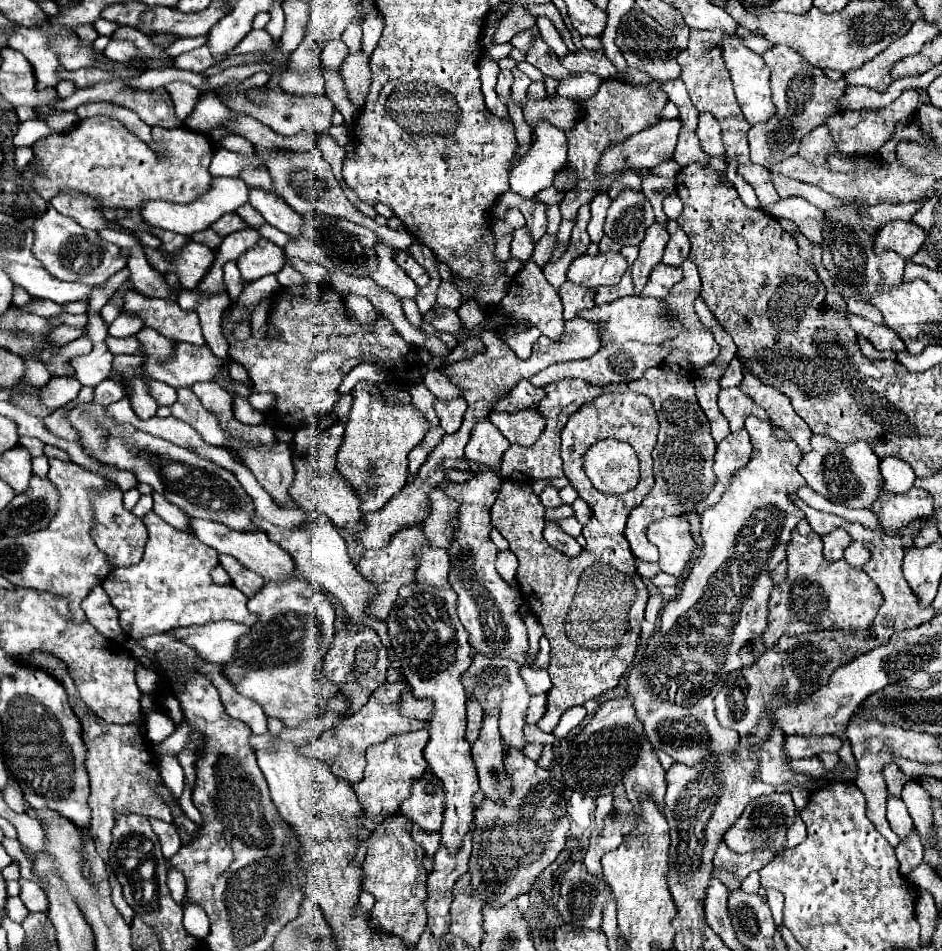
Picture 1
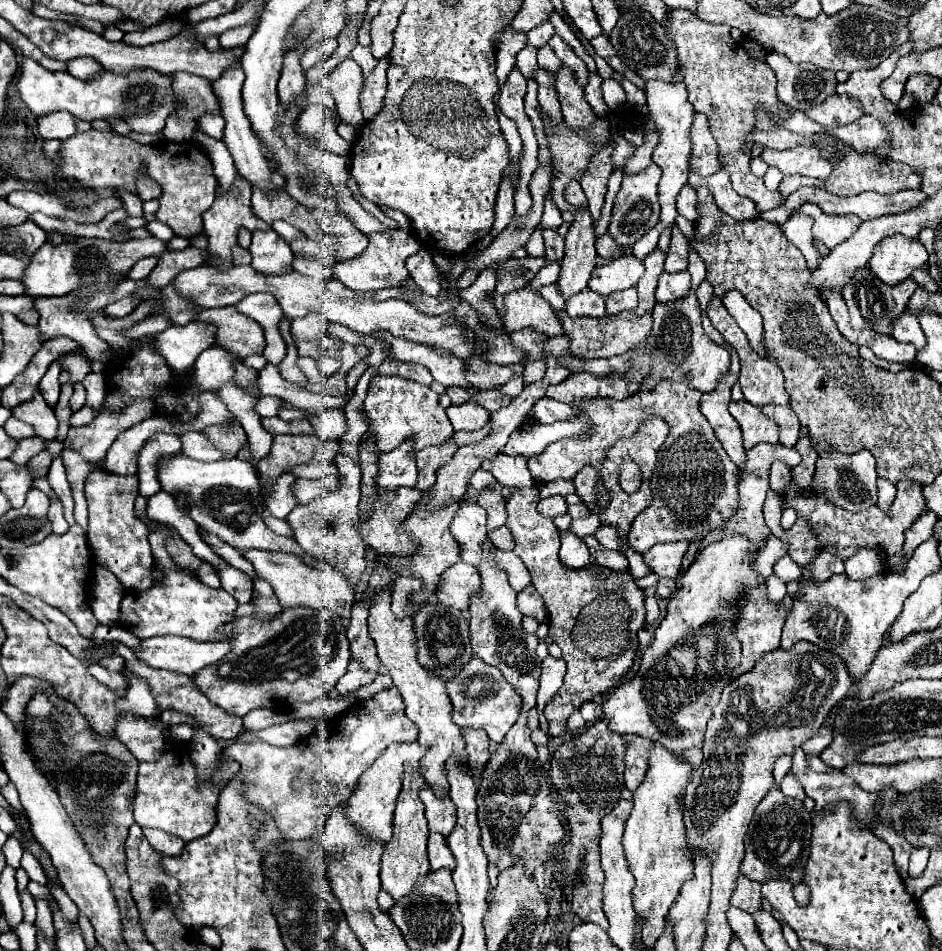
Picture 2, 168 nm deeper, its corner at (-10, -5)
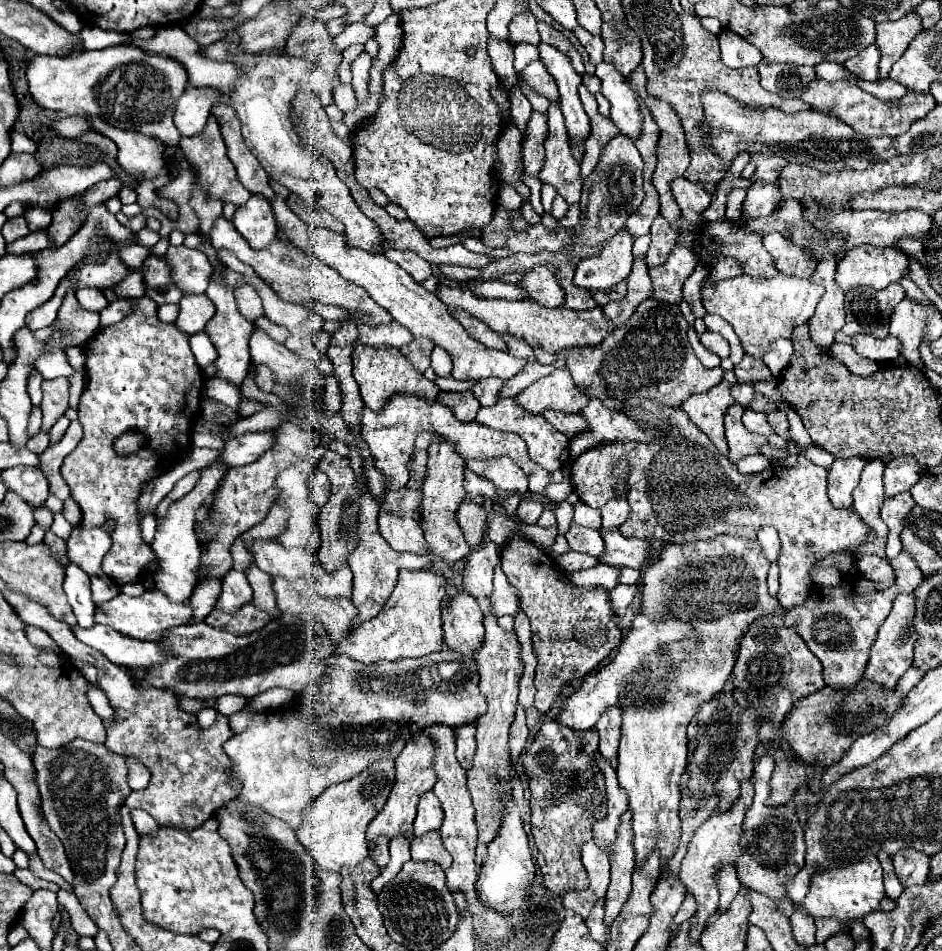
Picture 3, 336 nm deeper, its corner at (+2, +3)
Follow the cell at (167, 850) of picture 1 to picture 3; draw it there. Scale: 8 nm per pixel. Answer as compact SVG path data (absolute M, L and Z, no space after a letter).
M132 810L132 822L140 836L152 836L160 828L160 824L152 816L148 816L144 810Z

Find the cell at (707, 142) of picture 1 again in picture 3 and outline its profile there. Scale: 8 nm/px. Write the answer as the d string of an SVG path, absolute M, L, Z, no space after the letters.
M638 67L630 76L626 77L626 82L628 82L628 84L632 82L636 84L638 90L640 90L640 94L642 94L642 98L646 100L646 104L648 104L648 108L650 108L654 120L656 120L658 126L660 126L660 132L662 132L662 134L660 134L660 146L658 146L658 166L656 166L656 170L654 170L652 182L654 182L658 194L660 194L660 214L672 224L672 228L678 228L678 224L680 224L680 220L682 220L682 214L680 214L680 208L676 206L676 202L674 202L674 198L672 198L670 182L672 182L672 178L684 176L684 172L686 172L686 168L688 168L688 164L690 164L690 152L688 152L688 146L686 146L686 134L684 134L682 126L680 126L678 114L672 112L672 106L668 106L666 102L662 102L662 100L658 100L658 98L648 96L646 91L647 77L642 67Z

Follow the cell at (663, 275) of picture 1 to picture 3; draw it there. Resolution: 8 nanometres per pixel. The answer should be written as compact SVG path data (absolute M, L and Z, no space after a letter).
M676 246L668 260L660 266L650 268L652 278L652 296L664 302L680 302L682 300L682 284L696 268L696 258L690 248Z

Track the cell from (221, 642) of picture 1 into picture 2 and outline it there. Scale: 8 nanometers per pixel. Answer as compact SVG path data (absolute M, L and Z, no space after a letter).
M144 638L140 648L134 650L136 658L150 668L164 668L178 674L192 676L204 666L218 662L228 654L228 642L192 642L190 638Z

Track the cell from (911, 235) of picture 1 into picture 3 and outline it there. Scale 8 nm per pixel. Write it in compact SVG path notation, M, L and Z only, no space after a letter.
M864 244L848 250L838 262L836 282L844 292L854 286L872 286L882 290L908 274L908 266L910 260L898 246L878 248Z

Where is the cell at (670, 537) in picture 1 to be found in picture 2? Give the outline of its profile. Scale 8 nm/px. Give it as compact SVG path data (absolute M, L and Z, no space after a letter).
M686 540L672 542L672 544L654 544L648 552L642 552L642 558L654 574L676 578L680 572L680 562L686 548L688 548Z

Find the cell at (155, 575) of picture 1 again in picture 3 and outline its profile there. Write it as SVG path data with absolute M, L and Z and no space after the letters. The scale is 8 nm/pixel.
M148 588L144 594L140 596L126 596L126 594L118 594L116 598L104 602L98 606L94 620L98 624L106 624L126 636L132 638L140 638L140 640L162 640L162 634L174 626L180 624L188 624L192 620L192 606L190 602L170 602L170 598L158 590L158 588Z

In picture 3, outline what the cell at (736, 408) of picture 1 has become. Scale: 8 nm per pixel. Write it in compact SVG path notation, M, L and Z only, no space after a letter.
M732 404L726 410L726 416L724 416L726 440L728 440L728 446L730 446L728 458L732 462L736 462L736 460L740 460L742 456L748 456L748 454L758 454L758 448L762 444L766 444L766 436L752 434L750 430L744 428L742 414L744 414L744 408L740 404Z

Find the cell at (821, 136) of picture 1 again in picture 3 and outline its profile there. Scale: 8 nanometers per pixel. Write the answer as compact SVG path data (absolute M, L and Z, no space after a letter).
M752 154L750 160L756 164L756 172L752 176L754 182L776 182L780 176L780 170L788 164L786 158L780 158L776 154L766 156L766 154Z

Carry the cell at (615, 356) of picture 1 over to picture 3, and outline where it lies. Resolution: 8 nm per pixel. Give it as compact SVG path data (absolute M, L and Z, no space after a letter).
M558 368L546 378L536 380L526 390L522 390L516 400L532 414L540 414L544 408L576 414L588 404L590 398L584 388L576 386L572 376L568 374L568 368Z

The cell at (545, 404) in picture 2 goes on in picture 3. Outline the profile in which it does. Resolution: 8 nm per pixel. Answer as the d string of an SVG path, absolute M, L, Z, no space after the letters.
M548 410L548 414L542 414L556 430L560 430L562 434L566 434L568 438L572 438L576 432L586 428L586 422L582 420L580 414L560 414L556 410Z

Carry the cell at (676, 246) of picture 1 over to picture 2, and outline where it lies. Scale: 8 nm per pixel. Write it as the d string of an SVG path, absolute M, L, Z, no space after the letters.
M674 224L672 226L672 242L666 252L664 260L664 270L666 272L682 272L688 266L688 238L680 232L680 228Z

